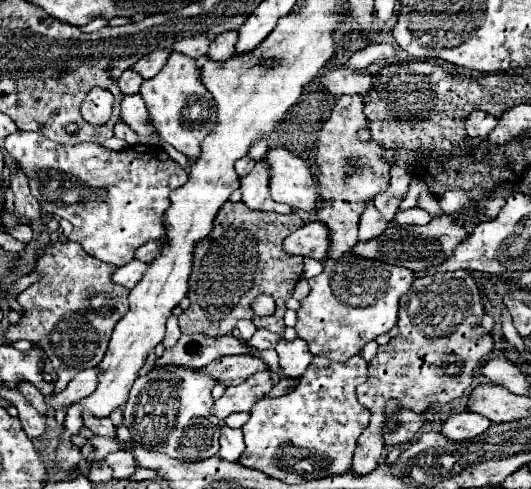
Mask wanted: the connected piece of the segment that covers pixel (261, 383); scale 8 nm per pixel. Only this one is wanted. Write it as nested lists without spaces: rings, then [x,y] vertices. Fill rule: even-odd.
[[[260,371],[252,377],[248,377],[244,383],[236,385],[236,387],[228,387],[224,391],[224,395],[214,401],[212,407],[212,415],[216,415],[218,419],[226,419],[230,413],[236,411],[250,411],[252,405],[266,397],[272,391],[274,383],[272,383],[272,371]]]

